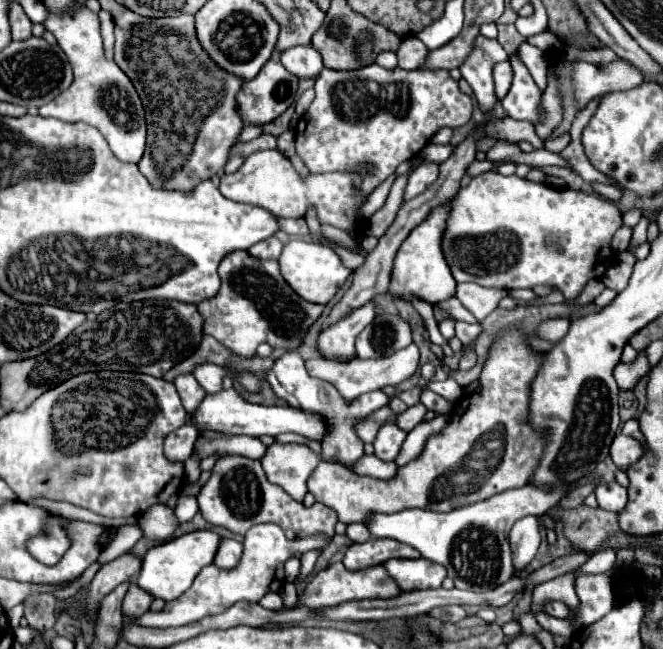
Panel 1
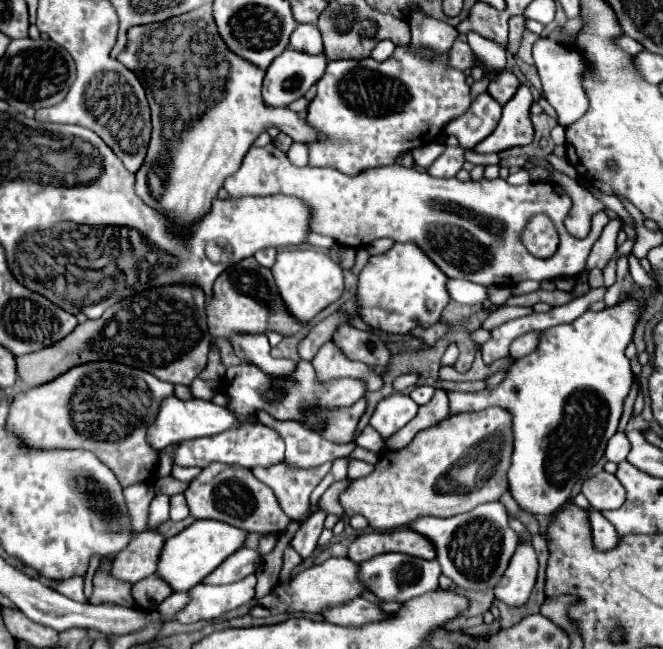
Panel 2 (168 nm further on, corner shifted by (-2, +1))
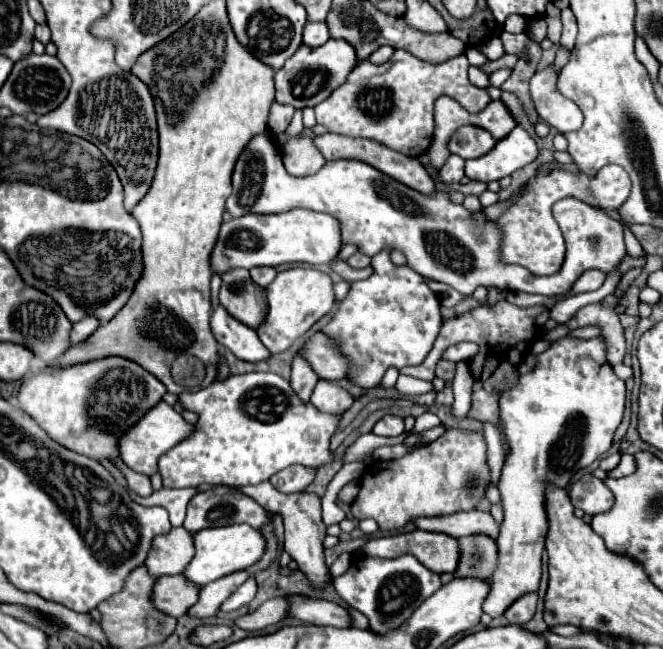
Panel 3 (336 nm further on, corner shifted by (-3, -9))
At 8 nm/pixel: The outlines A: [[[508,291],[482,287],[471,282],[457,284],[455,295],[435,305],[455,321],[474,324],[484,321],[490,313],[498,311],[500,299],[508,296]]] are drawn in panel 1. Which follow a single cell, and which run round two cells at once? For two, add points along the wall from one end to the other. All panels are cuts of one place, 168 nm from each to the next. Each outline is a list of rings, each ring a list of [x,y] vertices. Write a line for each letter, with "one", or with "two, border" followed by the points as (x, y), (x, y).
A: two, border (455, 295), (459, 302), (479, 322)

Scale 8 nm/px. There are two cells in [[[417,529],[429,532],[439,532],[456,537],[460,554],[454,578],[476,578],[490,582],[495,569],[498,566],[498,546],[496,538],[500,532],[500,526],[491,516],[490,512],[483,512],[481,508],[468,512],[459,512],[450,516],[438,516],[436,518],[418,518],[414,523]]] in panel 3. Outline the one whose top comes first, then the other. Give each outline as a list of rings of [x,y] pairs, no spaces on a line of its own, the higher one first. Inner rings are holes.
[[[481,508],[450,516],[418,518],[414,524],[417,529],[449,534],[453,537],[483,533],[496,539],[500,532],[500,526],[493,519],[491,513],[483,512]]]
[[[472,534],[456,537],[460,554],[454,578],[476,578],[490,582],[498,566],[496,539],[488,534]]]

